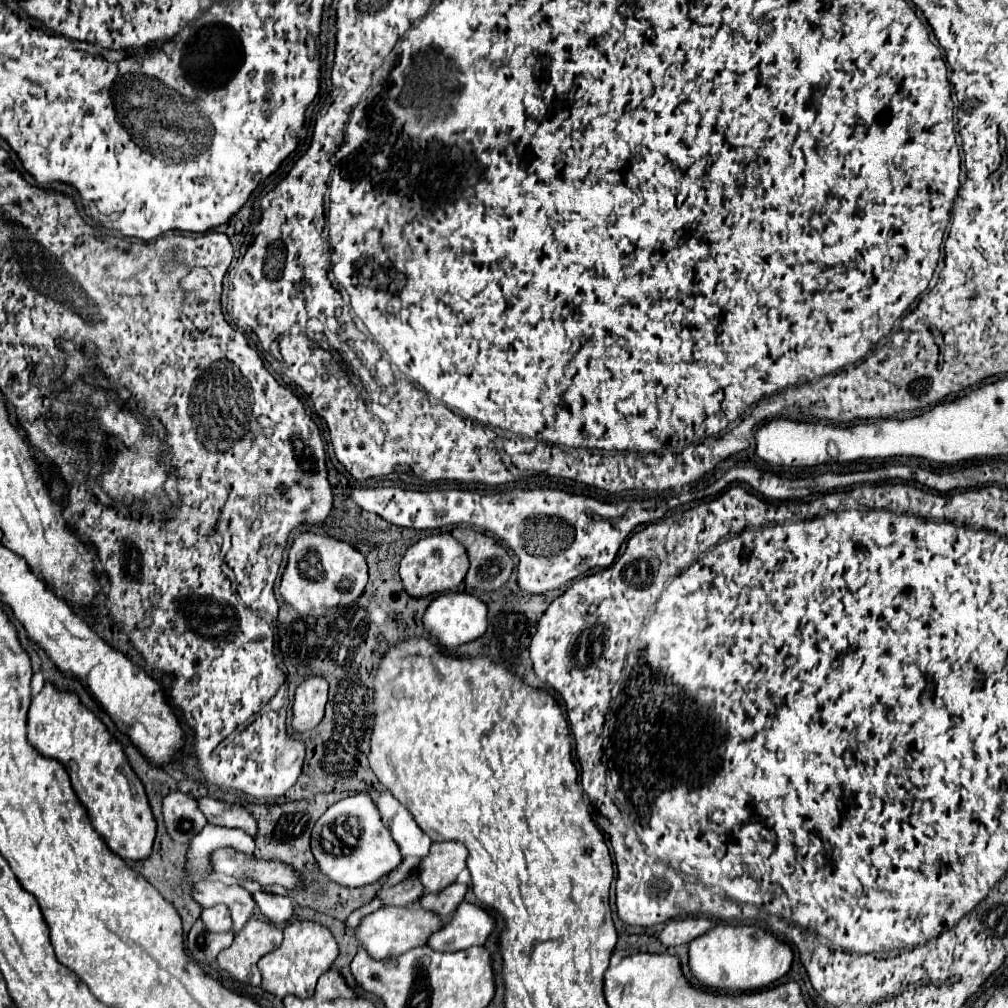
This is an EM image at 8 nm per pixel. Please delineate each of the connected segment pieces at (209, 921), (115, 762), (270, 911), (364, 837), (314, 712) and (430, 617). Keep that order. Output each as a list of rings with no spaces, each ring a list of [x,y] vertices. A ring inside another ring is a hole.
[[[217,904],[211,908],[205,908],[201,912],[201,920],[205,922],[205,926],[213,932],[227,932],[233,928],[233,920],[231,920],[231,912],[227,906]]]
[[[45,682],[43,690],[31,698],[27,734],[29,742],[43,756],[51,756],[65,766],[77,798],[87,808],[95,830],[107,846],[123,860],[145,860],[155,840],[155,818],[145,788],[131,770],[121,744],[107,732],[105,724],[79,702],[77,694],[55,690],[51,682]]]
[[[255,892],[255,902],[259,904],[259,910],[263,916],[267,916],[271,922],[289,922],[293,916],[293,904],[287,896],[279,894],[267,894],[267,892]]]
[[[357,794],[351,800],[359,800],[359,826],[361,826],[359,844],[351,850],[351,854],[347,854],[347,856],[345,854],[343,856],[335,856],[331,852],[325,852],[323,846],[321,846],[321,842],[319,842],[319,834],[313,834],[313,838],[311,838],[311,850],[313,850],[313,856],[319,862],[319,868],[321,868],[323,874],[327,874],[331,880],[335,880],[335,882],[339,882],[343,886],[359,888],[359,886],[373,884],[379,878],[383,878],[385,874],[389,874],[391,870],[395,870],[401,864],[401,852],[399,852],[399,846],[395,844],[391,832],[381,822],[379,810],[371,802],[371,798],[365,796],[365,794]]]
[[[309,676],[297,686],[293,698],[293,728],[297,732],[313,730],[323,720],[327,688],[327,680],[319,676]]]
[[[463,592],[441,594],[429,604],[429,608],[423,616],[423,624],[425,624],[427,632],[431,636],[435,636],[443,646],[459,646],[459,644],[479,638],[485,632],[487,606],[483,600],[479,600],[477,596],[471,596],[471,594],[463,594]]]

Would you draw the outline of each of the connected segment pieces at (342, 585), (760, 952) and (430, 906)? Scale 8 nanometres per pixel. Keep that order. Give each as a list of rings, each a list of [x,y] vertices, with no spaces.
[[[299,532],[289,548],[289,560],[281,578],[281,596],[293,604],[299,614],[323,616],[339,604],[357,600],[367,584],[367,562],[349,542],[327,534]]]
[[[715,924],[707,934],[689,944],[689,966],[693,976],[719,992],[751,992],[765,988],[791,970],[793,950],[771,932],[751,924]]]
[[[455,882],[437,894],[431,894],[431,892],[423,894],[423,898],[417,904],[425,910],[439,914],[441,918],[449,918],[453,914],[453,910],[463,902],[465,894],[467,894],[467,884]]]

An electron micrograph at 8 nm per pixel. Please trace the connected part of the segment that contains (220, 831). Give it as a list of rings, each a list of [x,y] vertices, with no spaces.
[[[207,824],[189,844],[189,854],[187,854],[187,870],[192,876],[210,875],[213,870],[209,858],[217,848],[235,848],[239,852],[251,855],[255,850],[254,837],[245,834],[243,830],[237,828],[223,828],[223,826],[213,826]]]

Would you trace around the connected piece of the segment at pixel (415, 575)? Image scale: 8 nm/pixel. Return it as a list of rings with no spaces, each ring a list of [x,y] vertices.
[[[449,532],[443,534],[435,534],[435,536],[427,536],[421,538],[419,542],[415,542],[403,556],[401,560],[401,580],[405,586],[405,592],[409,596],[429,596],[435,592],[445,592],[445,590],[453,590],[457,588],[465,574],[469,570],[469,558],[467,558],[467,550],[463,548],[461,542],[457,542]]]

